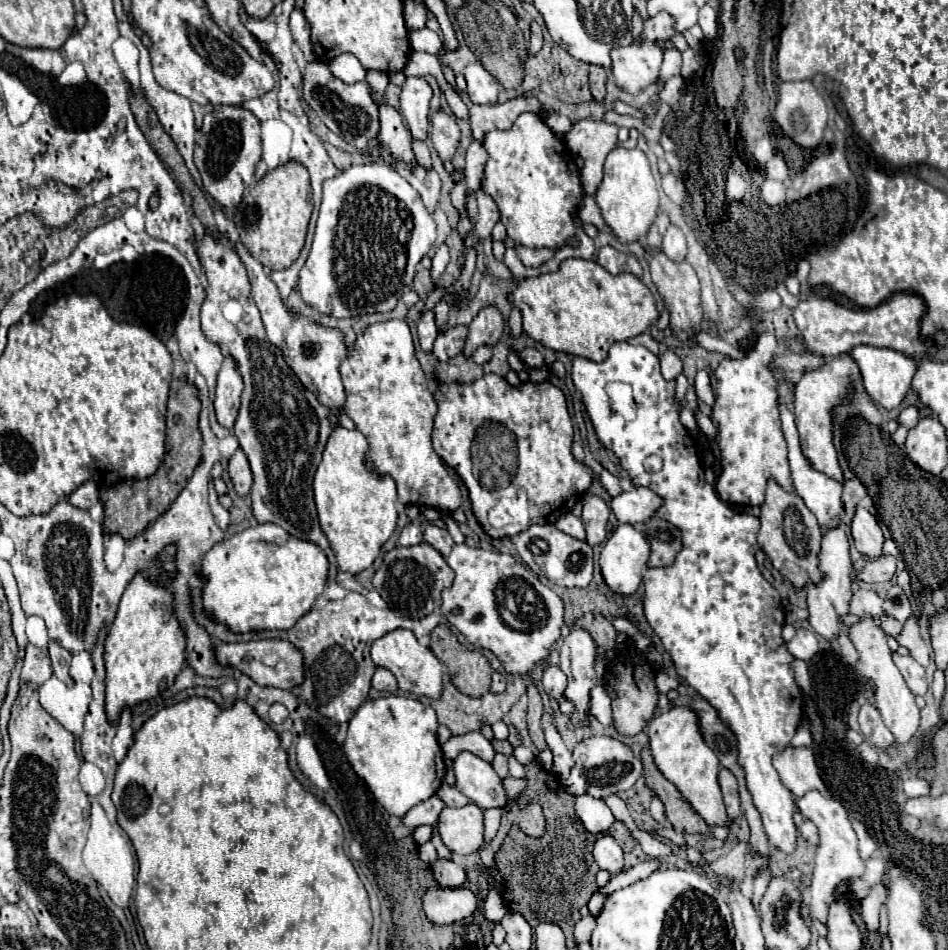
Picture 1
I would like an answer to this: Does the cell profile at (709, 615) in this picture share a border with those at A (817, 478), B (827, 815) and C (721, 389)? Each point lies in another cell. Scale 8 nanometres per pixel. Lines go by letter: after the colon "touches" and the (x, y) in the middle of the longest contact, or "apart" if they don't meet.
A: apart
B: touches (794, 803)
C: touches (721, 498)

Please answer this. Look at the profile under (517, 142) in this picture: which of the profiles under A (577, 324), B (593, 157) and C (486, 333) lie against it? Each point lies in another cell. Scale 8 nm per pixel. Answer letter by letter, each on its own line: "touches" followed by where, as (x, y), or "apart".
A: touches (557, 269)
B: touches (580, 182)
C: apart

